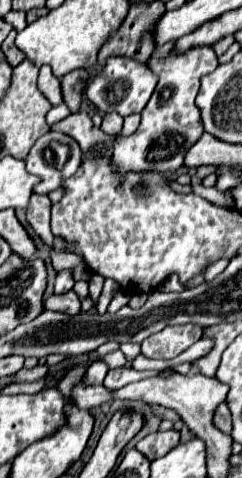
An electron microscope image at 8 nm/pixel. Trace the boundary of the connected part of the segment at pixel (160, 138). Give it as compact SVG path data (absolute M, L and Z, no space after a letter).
M166 42L164 46L156 46L152 58L148 60L154 74L158 74L158 86L142 110L142 122L138 130L130 136L118 136L114 140L112 162L120 174L128 172L174 172L182 166L184 154L188 148L204 134L204 126L200 120L200 110L194 104L194 98L200 90L200 78L218 68L218 58L212 46L194 46L186 52L174 52L176 42Z

